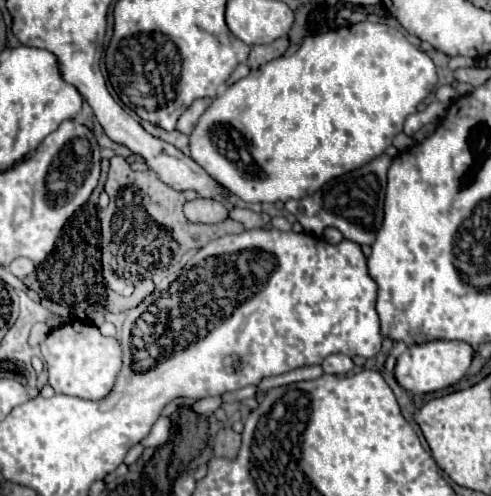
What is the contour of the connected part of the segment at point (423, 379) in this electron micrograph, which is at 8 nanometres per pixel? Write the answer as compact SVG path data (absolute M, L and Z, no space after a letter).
M430 341L424 345L410 345L396 363L396 379L410 393L432 393L458 383L474 359L474 347L466 341Z

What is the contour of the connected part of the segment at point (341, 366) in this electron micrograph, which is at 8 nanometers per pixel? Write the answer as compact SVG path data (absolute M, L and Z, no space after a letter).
M336 353L336 355L328 355L322 363L322 369L324 373L330 373L330 375L344 375L348 373L350 369L354 367L352 359L348 355L342 355L342 353Z

